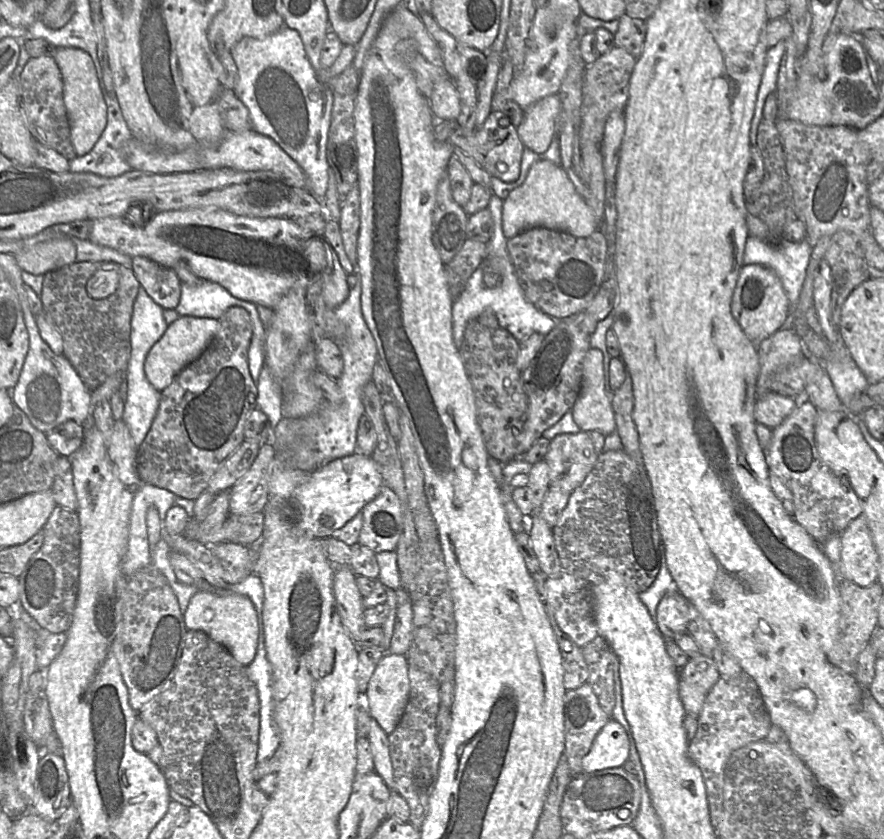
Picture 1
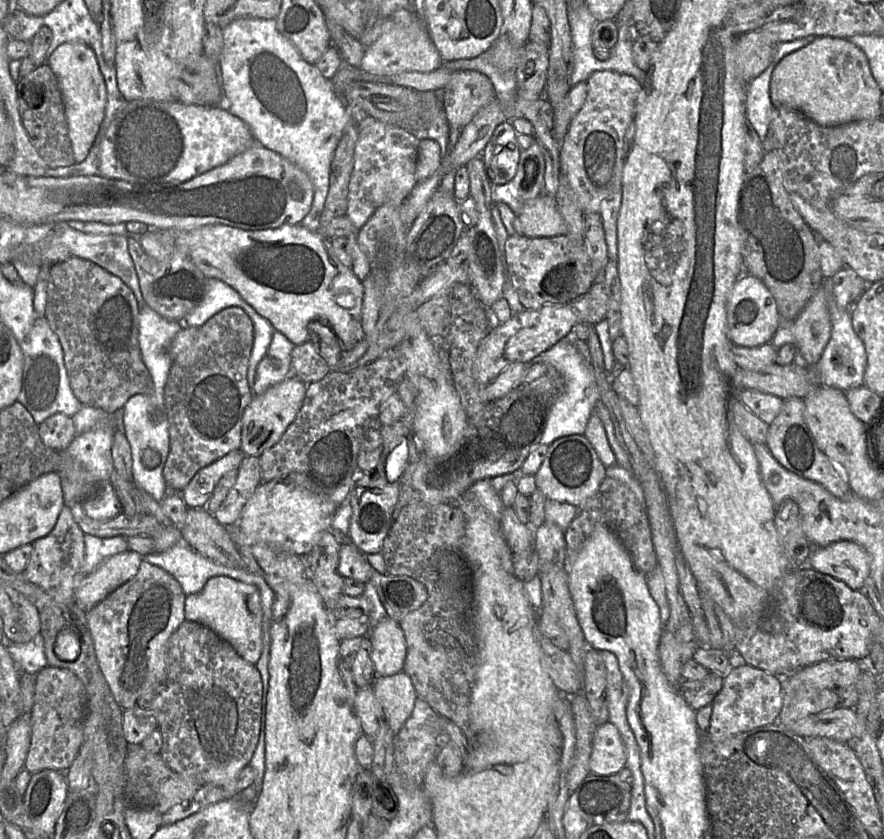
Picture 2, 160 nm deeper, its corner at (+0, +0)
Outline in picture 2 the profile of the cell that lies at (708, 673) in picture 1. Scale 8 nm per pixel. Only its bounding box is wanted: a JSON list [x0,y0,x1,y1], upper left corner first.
[679,672,723,711]

